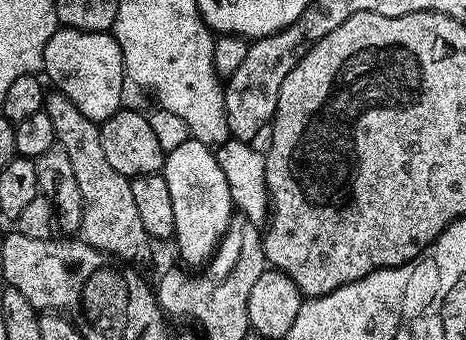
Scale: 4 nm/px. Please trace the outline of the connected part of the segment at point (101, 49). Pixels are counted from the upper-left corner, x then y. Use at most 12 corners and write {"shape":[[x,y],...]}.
{"shape":[[58,27],[48,83],[98,122],[122,107],[123,50],[109,32]]}

